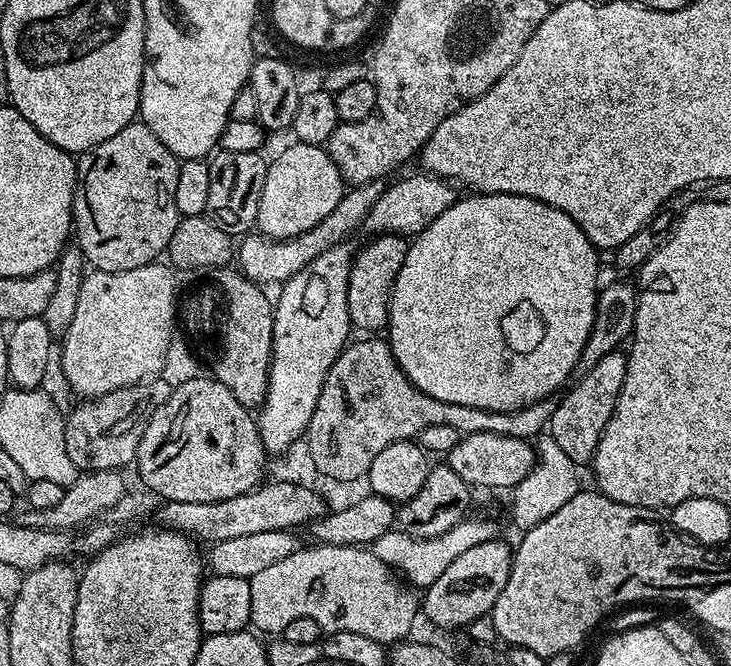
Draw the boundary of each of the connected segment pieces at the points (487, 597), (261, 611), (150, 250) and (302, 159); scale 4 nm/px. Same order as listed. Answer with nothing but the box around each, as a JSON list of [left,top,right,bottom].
[[424,540,513,628],[251,543,400,642],[71,139,178,272],[255,142,345,240]]

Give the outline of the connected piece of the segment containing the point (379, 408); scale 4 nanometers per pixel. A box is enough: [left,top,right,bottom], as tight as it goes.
[328,339,550,442]

